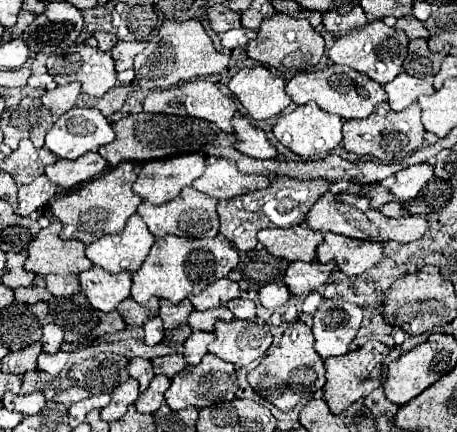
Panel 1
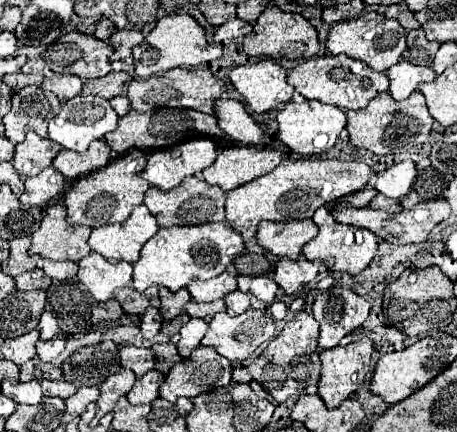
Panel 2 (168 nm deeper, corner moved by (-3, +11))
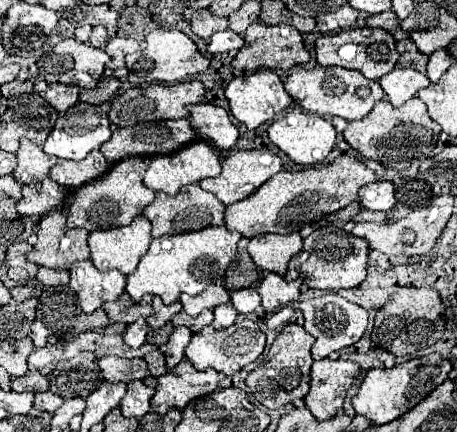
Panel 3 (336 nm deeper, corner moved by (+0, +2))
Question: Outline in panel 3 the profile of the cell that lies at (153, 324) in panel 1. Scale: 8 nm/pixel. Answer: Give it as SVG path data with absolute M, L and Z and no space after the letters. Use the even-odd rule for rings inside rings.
M140 318L128 326L128 330L124 334L124 342L130 348L140 348L146 342L146 336L148 336L148 324L146 324L146 318Z

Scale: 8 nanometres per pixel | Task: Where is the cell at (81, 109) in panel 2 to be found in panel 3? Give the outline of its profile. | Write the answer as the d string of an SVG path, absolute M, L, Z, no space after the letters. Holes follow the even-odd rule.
M78 102L72 106L72 110L66 110L64 114L58 114L54 130L48 134L48 140L44 142L44 152L56 158L70 158L70 160L82 160L88 152L98 150L106 140L110 140L110 120L108 114L100 106L92 106L86 102Z

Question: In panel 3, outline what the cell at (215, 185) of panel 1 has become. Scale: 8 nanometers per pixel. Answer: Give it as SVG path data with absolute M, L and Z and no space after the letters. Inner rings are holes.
M222 168L218 176L202 180L200 186L228 206L250 196L280 170L282 168Z

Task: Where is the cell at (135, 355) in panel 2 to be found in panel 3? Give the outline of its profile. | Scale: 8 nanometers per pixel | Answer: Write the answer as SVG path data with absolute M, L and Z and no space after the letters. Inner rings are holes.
M104 356L98 360L98 366L104 374L106 382L134 382L134 380L144 380L148 374L144 358L118 358L118 356Z

